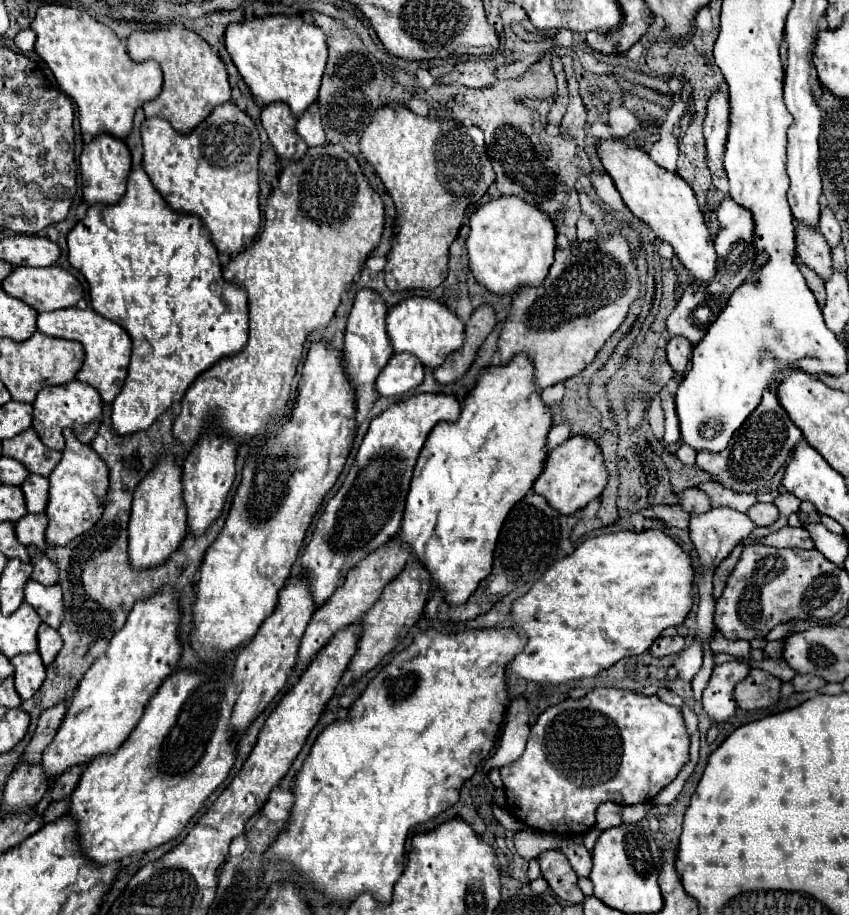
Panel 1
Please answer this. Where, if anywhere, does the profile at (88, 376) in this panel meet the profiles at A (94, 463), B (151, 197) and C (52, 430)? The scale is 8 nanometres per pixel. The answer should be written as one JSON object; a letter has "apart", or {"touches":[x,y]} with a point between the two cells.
{"A":"apart","B":{"touches":[131,348]},"C":{"touches":[91,387]}}

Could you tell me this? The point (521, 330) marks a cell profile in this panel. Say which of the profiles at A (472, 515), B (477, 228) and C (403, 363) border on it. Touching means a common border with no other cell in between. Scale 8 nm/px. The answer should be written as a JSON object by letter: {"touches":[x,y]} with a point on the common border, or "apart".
{"A":{"touches":[533,366]},"B":{"touches":[544,279]},"C":"apart"}

